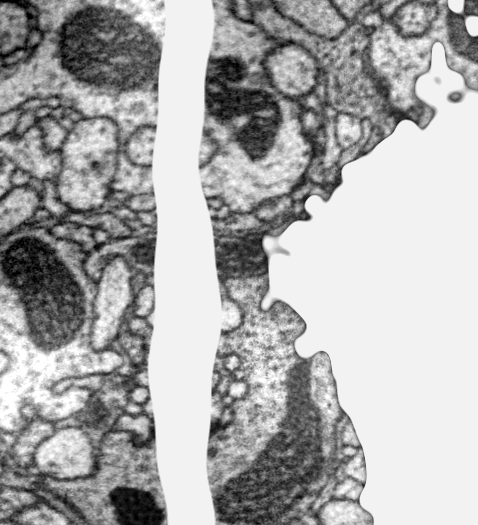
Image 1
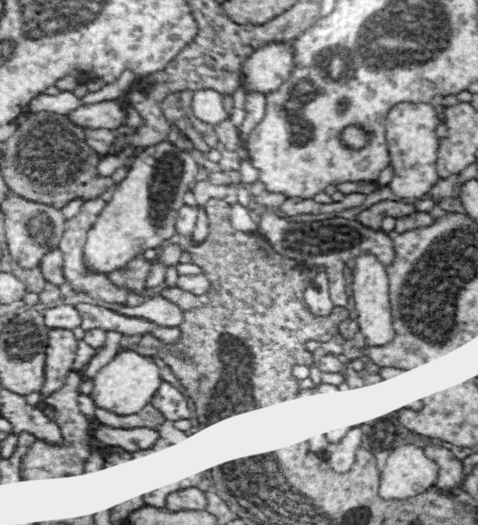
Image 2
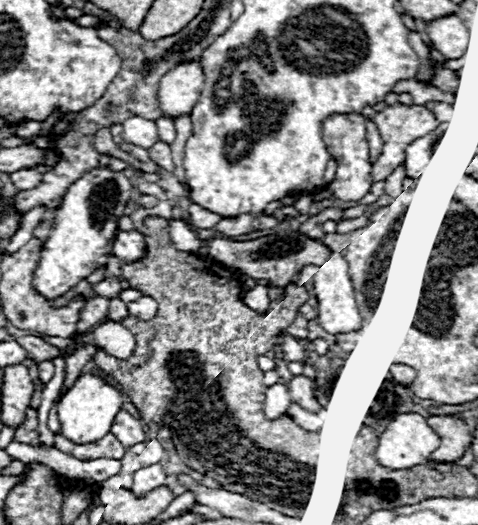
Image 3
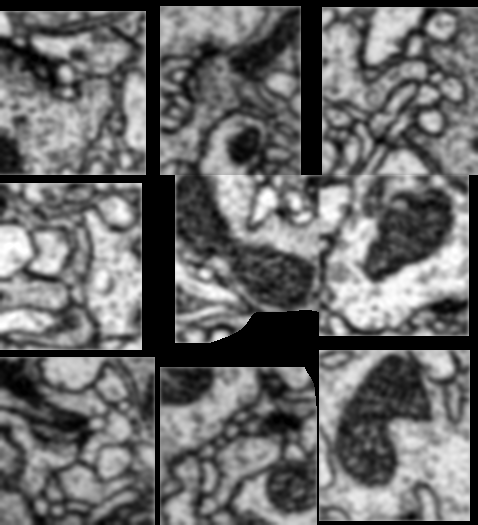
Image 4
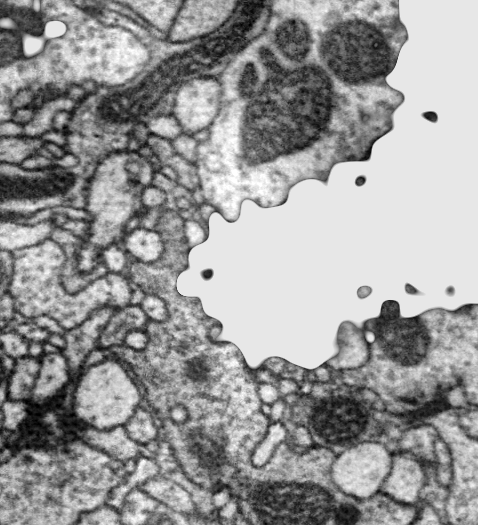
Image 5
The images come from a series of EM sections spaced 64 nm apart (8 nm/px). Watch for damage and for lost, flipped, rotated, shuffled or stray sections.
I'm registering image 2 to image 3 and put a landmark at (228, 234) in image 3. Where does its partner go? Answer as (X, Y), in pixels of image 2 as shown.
(283, 217)

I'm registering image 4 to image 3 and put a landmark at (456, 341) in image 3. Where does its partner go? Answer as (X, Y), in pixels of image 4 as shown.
(391, 488)

